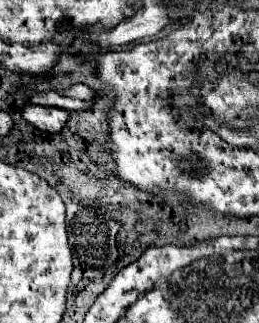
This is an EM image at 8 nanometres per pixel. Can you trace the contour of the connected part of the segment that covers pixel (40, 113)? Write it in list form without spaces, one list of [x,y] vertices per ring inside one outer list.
[[[25,105],[21,115],[27,123],[31,123],[39,131],[47,131],[47,133],[59,133],[69,119],[69,113],[63,109],[39,107],[39,105]]]

